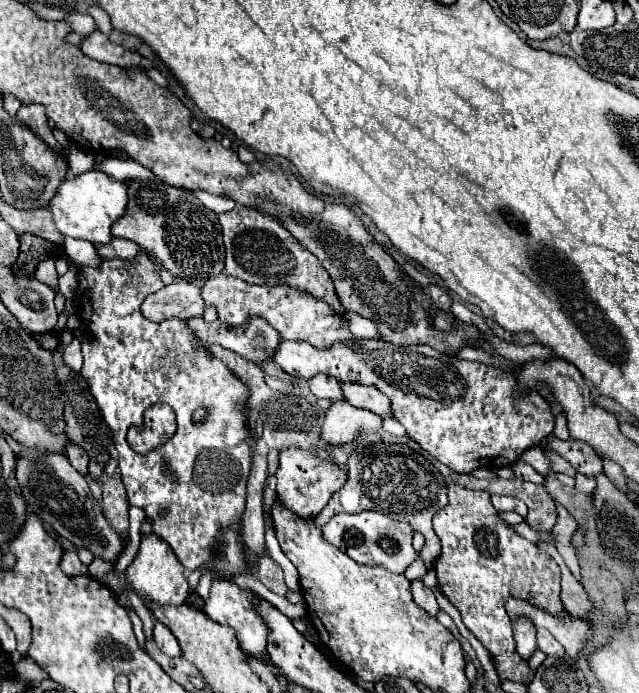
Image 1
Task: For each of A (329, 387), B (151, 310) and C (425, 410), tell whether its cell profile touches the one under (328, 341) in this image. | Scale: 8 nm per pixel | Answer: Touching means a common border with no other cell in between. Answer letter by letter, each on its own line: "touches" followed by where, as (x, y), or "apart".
A: apart
B: touches (201, 297)
C: touches (315, 346)

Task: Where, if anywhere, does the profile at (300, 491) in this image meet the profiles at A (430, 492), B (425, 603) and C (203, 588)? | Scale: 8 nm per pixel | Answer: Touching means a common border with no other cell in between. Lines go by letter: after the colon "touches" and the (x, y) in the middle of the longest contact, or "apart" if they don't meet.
A: touches (332, 495)
B: apart
C: apart

